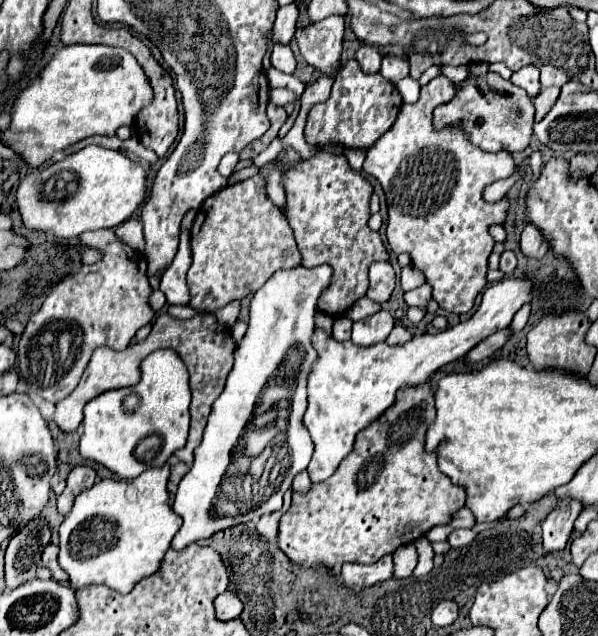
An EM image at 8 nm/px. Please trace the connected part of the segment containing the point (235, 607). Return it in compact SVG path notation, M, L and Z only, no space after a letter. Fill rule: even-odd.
M224 592L214 600L214 610L218 620L234 620L242 612L242 602L234 592Z

